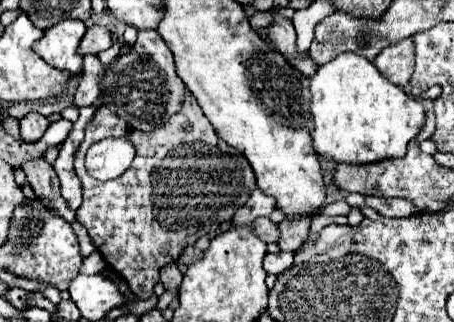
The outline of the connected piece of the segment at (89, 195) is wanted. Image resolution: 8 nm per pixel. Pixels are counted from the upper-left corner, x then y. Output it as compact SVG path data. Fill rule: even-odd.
M188 94L184 100L184 106L180 114L174 114L166 126L154 132L138 132L130 130L124 120L116 118L108 106L100 106L94 114L94 118L86 126L84 142L78 148L76 154L76 174L84 188L84 202L76 210L76 220L88 230L94 246L104 256L110 268L114 268L130 286L130 290L140 298L146 300L154 294L154 286L158 284L158 272L160 266L174 264L186 246L194 246L194 242L202 234L210 234L218 228L218 220L224 222L228 216L232 218L234 212L244 206L250 192L256 188L254 170L236 148L228 146L218 134L214 132L212 124L200 110L196 98ZM104 138L128 138L136 148L136 158L132 166L124 172L124 176L118 176L110 182L100 182L88 176L84 168L84 156L88 148Z

